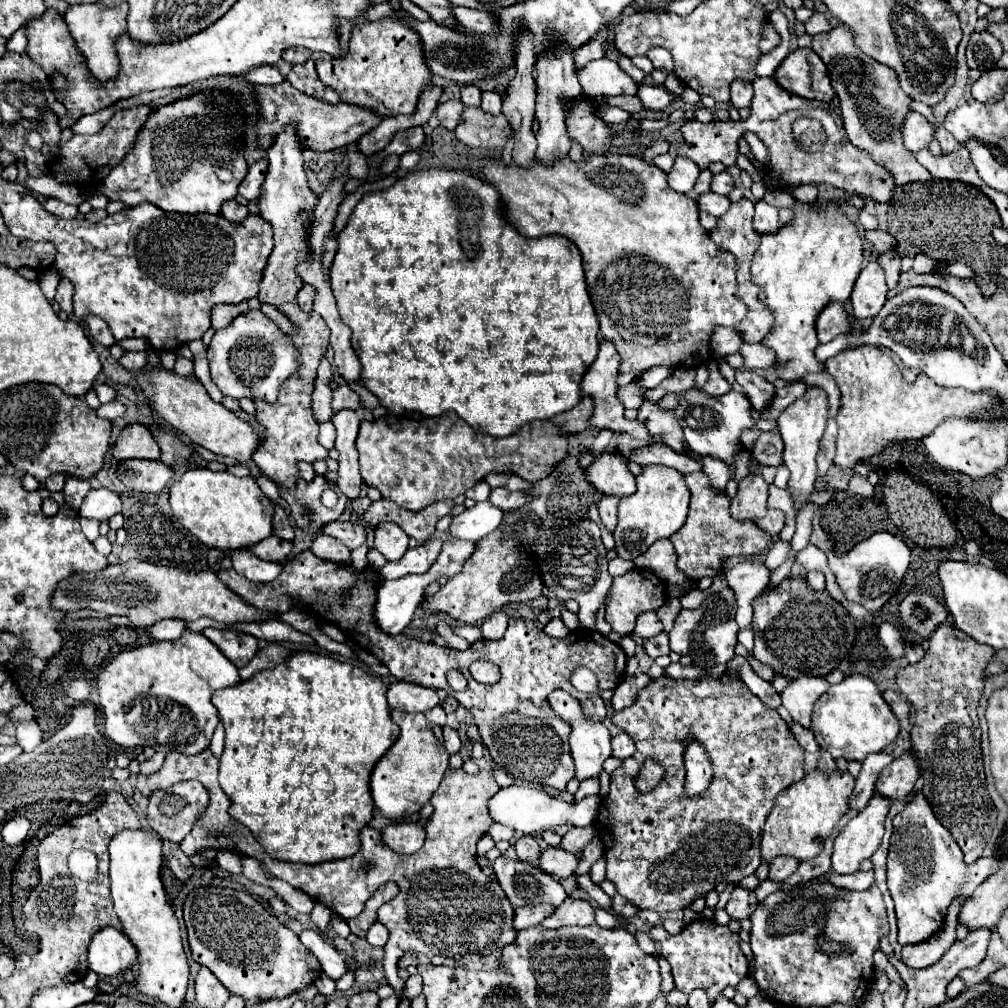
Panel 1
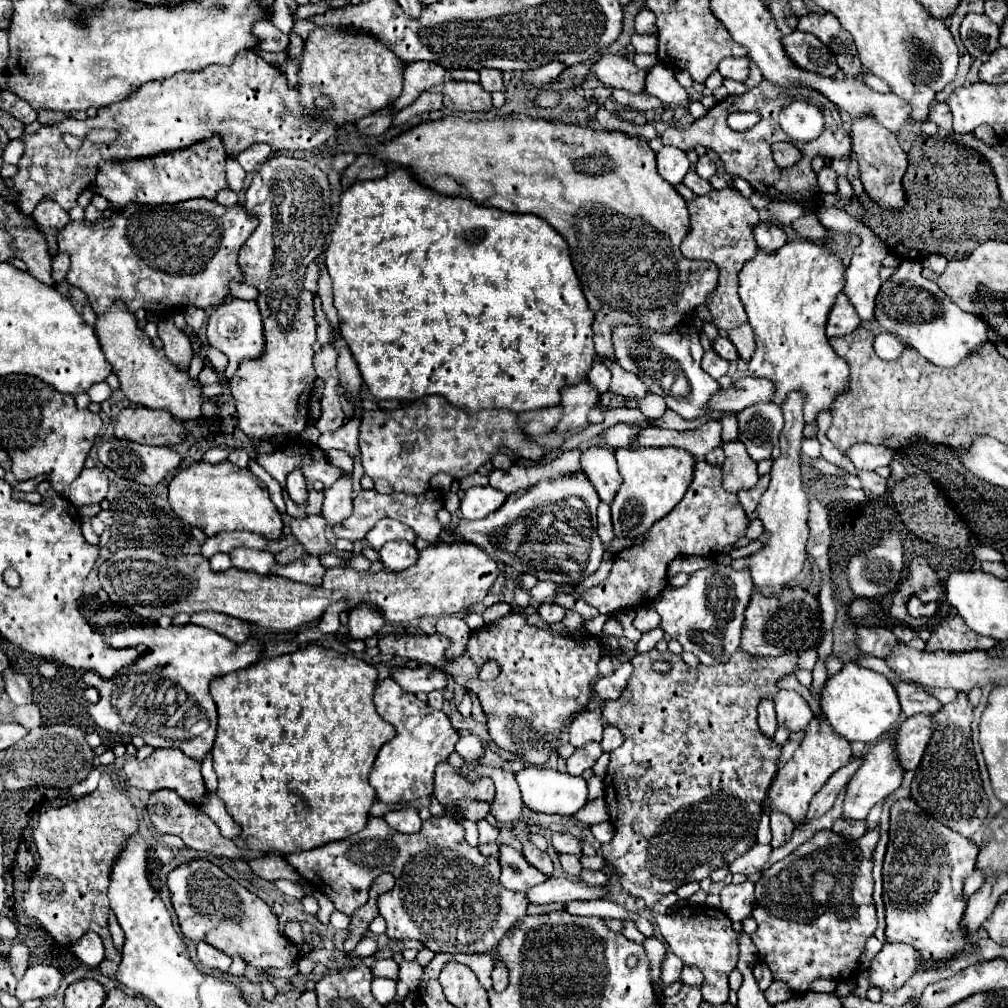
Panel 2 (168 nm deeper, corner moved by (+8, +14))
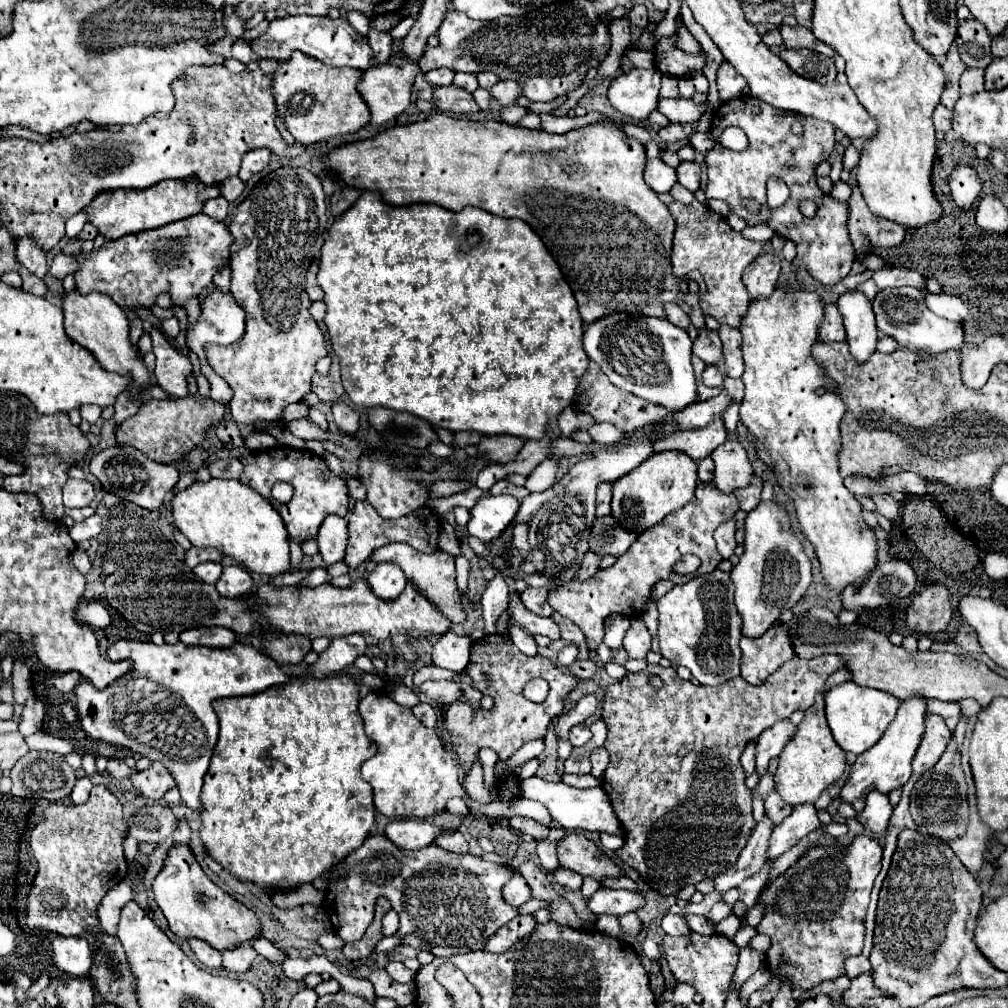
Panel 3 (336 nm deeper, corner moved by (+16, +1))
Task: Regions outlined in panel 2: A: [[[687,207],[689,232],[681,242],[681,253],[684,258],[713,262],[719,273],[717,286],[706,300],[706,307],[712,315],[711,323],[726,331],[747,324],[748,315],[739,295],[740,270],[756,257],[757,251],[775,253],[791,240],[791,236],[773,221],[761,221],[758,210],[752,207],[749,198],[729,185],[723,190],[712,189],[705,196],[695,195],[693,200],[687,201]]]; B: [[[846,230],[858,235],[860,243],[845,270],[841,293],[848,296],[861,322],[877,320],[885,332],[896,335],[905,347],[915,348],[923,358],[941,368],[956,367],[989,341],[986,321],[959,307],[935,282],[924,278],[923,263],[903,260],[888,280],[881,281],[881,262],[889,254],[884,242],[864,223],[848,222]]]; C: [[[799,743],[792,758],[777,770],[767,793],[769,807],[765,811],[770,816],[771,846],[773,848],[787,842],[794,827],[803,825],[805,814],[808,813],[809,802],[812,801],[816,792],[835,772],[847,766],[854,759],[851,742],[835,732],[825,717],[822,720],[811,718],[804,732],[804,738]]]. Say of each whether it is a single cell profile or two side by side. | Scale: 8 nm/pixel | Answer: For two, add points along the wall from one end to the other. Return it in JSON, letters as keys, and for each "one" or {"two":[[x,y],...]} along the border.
{"A":{"two":[[760,220],[752,230],[757,250]]},"B":{"two":[[882,281],[875,298],[875,318]]},"C":{"two":[[769,813],[772,810],[781,810],[791,819],[795,826]]}}

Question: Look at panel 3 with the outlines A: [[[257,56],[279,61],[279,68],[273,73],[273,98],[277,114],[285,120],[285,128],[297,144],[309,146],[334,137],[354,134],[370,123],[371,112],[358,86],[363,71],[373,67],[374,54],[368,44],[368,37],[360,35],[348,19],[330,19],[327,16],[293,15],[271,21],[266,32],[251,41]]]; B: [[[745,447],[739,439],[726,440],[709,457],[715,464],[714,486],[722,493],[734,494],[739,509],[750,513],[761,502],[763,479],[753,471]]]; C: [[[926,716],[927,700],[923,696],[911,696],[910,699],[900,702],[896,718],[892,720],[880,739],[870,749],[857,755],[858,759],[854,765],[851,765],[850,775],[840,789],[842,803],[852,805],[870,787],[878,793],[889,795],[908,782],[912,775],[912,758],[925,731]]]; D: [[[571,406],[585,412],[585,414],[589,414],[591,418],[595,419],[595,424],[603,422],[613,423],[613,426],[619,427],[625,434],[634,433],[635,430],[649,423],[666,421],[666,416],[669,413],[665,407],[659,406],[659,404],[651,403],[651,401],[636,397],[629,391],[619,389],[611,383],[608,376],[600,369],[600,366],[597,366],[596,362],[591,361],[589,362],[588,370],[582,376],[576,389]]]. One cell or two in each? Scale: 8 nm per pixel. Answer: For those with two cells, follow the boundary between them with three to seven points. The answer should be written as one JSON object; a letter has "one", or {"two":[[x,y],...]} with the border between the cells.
{"A":{"two":[[280,62],[286,60],[296,49],[331,66],[351,66],[362,71]]},"B":{"two":[[754,473],[744,488],[737,489],[732,493]]},"C":"one","D":"one"}

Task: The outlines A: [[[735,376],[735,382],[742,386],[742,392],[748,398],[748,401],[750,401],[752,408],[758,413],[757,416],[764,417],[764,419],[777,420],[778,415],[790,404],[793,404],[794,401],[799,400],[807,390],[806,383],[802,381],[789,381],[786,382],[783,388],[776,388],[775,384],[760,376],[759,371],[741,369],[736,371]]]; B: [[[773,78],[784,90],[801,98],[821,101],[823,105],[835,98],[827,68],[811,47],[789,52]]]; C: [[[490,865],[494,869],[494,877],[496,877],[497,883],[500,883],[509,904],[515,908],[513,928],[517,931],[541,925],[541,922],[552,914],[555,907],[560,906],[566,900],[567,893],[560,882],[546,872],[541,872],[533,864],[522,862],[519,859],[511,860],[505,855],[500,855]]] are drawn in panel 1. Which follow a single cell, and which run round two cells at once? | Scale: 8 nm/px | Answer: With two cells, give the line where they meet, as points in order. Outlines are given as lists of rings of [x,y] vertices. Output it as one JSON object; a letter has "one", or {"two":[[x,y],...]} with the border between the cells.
{"A":{"two":[[777,388],[770,406],[759,415]]},"B":"one","C":{"two":[[554,907],[545,902],[522,905],[515,909]]}}

